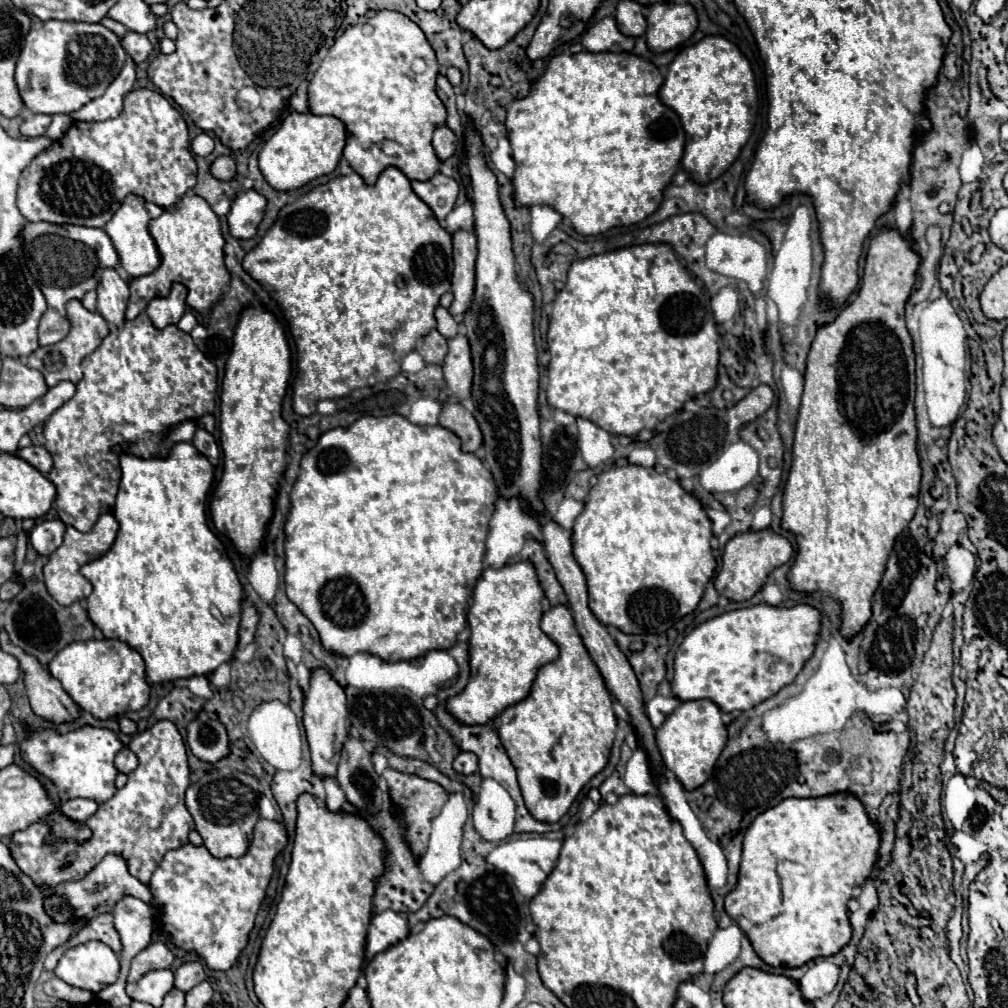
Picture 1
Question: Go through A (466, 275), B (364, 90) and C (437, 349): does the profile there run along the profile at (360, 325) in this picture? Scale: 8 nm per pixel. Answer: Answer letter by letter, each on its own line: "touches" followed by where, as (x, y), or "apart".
A: touches (452, 262)
B: touches (380, 173)
C: touches (423, 337)

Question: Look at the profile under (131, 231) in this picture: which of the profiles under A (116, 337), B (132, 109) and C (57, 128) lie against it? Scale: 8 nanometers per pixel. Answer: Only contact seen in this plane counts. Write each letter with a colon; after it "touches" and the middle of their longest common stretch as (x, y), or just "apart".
A: apart
B: touches (139, 197)
C: apart

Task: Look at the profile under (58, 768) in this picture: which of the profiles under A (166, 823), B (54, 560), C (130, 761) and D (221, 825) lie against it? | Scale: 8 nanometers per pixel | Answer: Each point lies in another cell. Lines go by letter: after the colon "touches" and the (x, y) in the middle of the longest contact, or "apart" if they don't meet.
A: touches (109, 798)
B: apart
C: touches (114, 757)
D: apart

